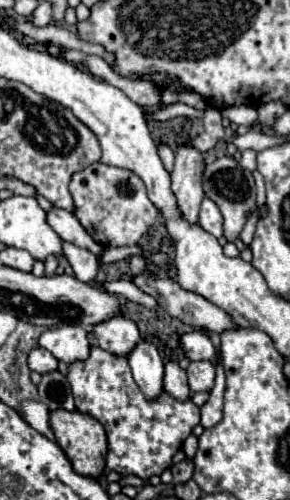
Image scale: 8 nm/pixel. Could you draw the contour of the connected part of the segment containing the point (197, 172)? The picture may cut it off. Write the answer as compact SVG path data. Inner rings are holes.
M178 147L176 165L172 171L172 193L176 195L176 205L182 217L190 221L190 225L198 223L198 209L204 197L202 193L202 173L204 173L204 157L200 151L192 147Z

